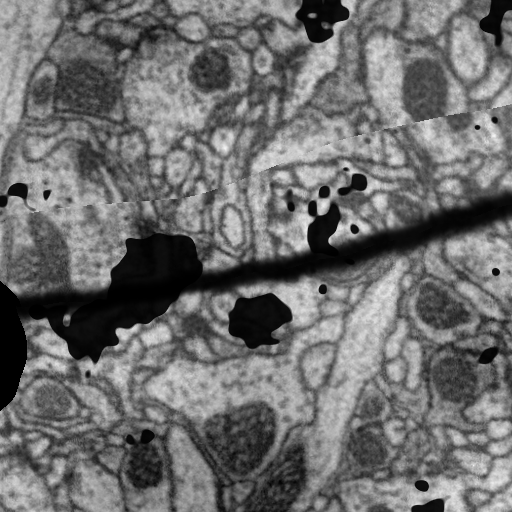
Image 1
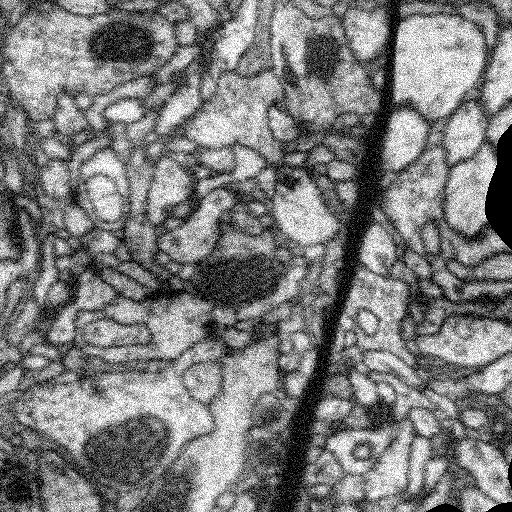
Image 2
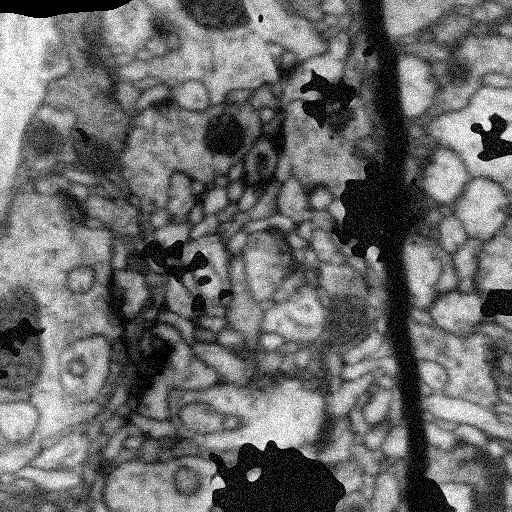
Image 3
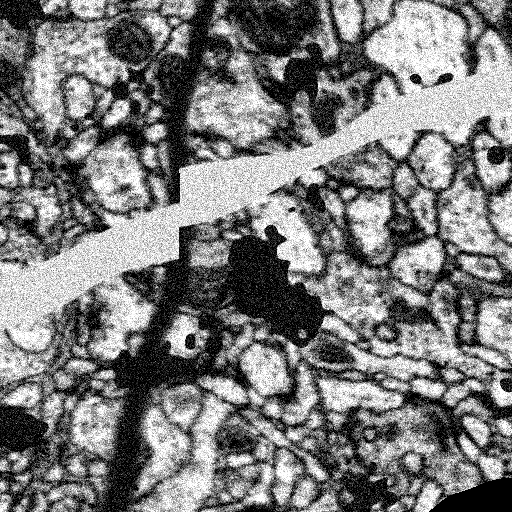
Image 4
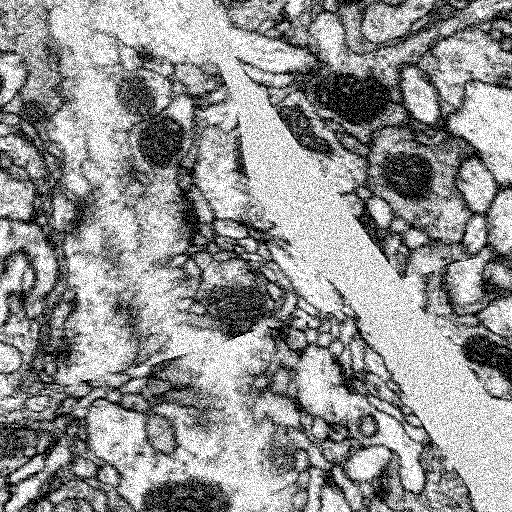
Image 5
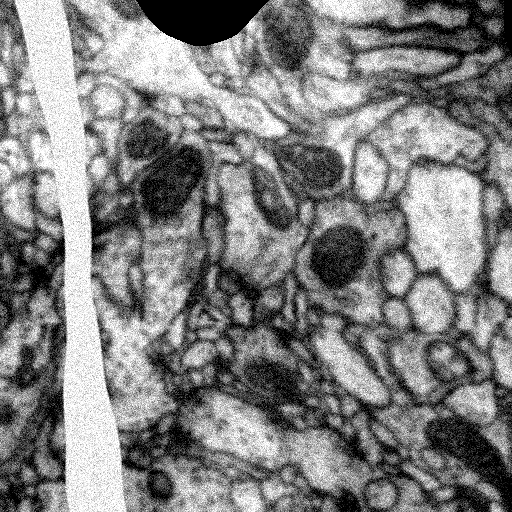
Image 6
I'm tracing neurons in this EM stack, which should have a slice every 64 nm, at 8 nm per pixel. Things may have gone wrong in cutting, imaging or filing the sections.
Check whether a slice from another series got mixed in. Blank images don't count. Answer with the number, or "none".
none

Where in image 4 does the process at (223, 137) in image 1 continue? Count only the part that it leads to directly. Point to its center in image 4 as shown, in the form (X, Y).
(121, 110)

